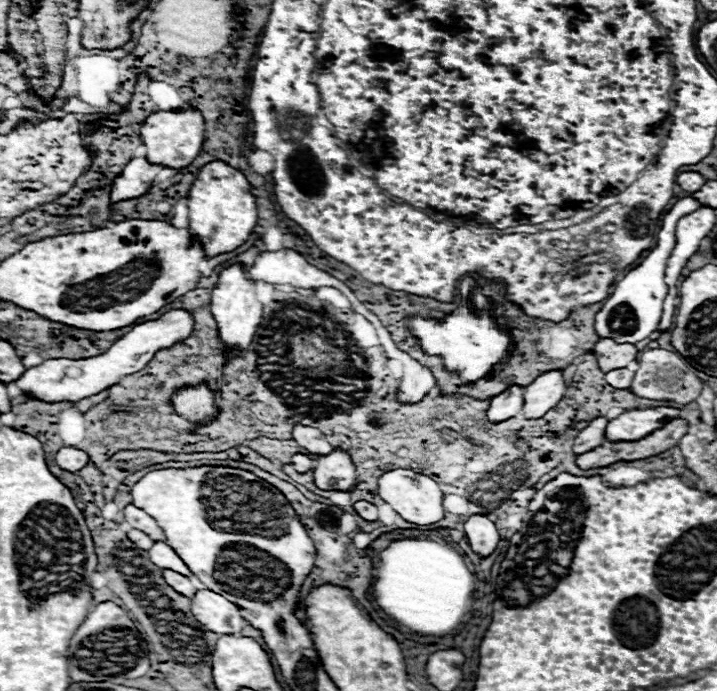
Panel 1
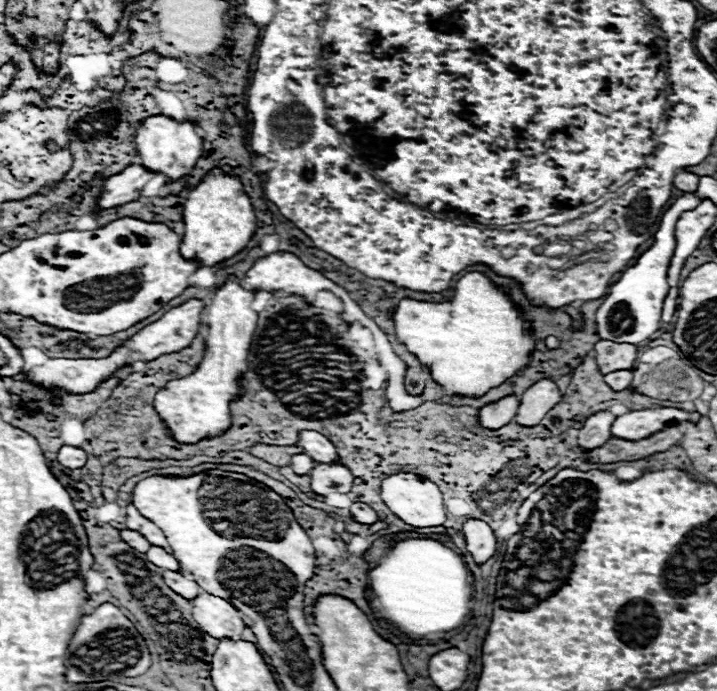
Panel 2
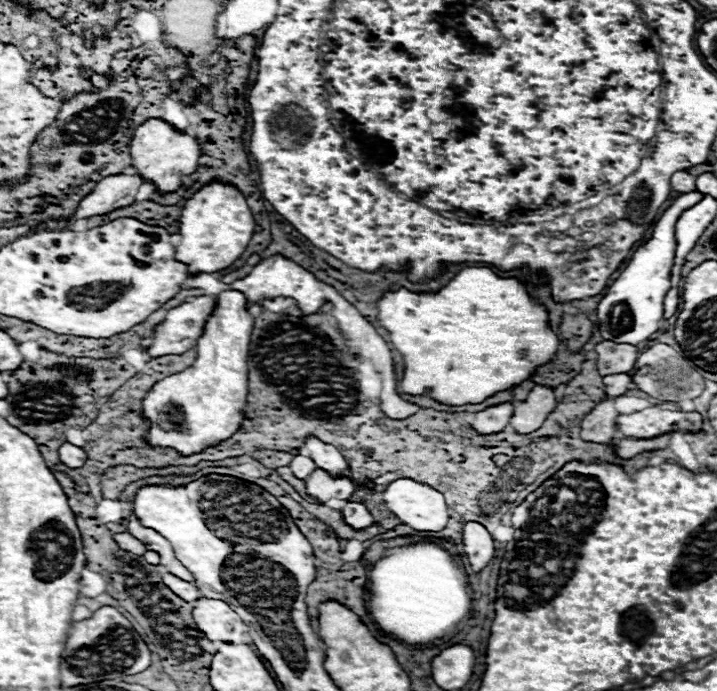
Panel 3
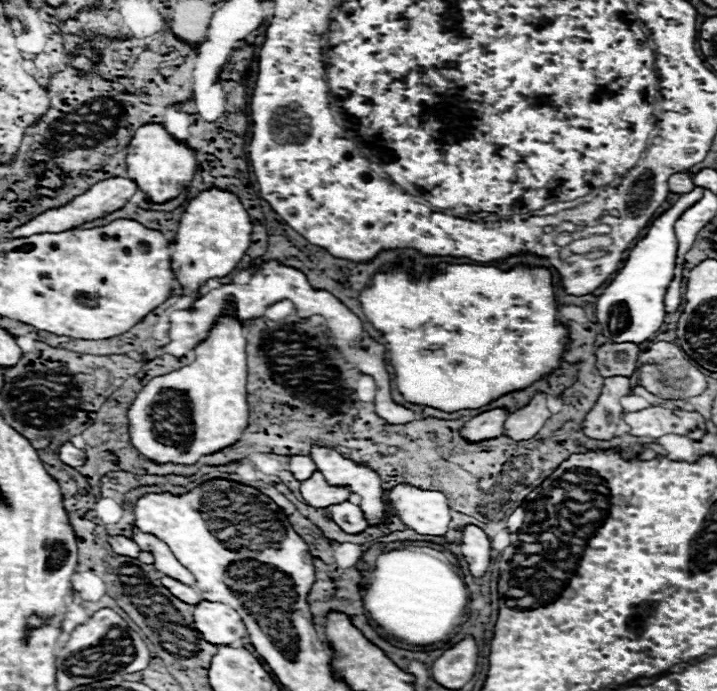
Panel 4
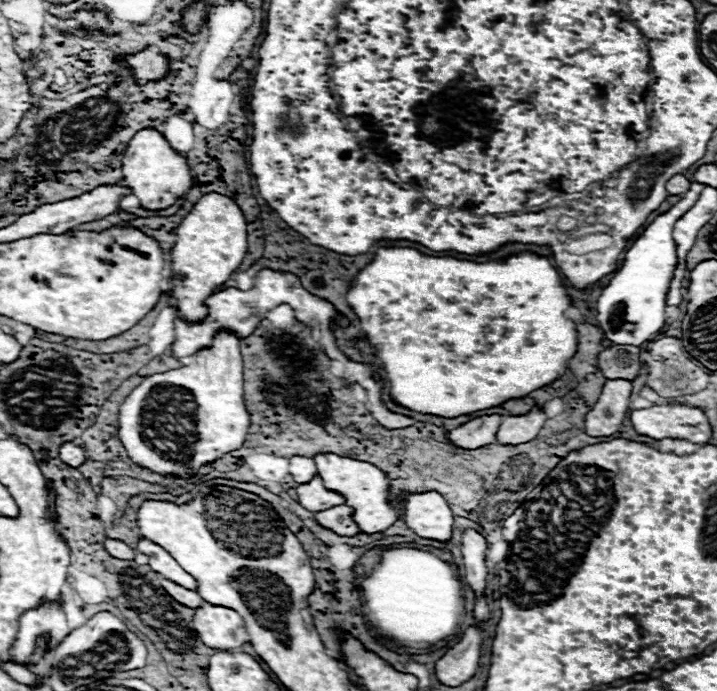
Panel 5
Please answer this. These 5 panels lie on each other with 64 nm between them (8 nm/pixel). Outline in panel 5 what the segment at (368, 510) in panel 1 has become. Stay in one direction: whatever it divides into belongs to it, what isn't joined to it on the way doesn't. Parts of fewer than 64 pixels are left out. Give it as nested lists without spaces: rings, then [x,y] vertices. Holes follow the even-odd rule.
[[[342,504],[342,506],[334,506],[334,508],[314,514],[314,520],[322,528],[330,528],[338,536],[354,536],[354,534],[358,534],[358,526],[354,524],[350,514],[352,514],[352,510]]]

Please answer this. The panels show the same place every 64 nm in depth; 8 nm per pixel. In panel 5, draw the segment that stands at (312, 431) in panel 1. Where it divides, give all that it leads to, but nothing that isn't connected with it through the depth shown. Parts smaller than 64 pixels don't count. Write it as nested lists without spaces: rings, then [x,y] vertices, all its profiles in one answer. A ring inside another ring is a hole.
[[[316,454],[314,462],[324,486],[328,486],[328,490],[336,490],[336,494],[344,494],[344,504],[352,506],[352,518],[360,526],[360,532],[384,532],[398,520],[398,508],[390,500],[390,480],[380,468],[336,454]]]

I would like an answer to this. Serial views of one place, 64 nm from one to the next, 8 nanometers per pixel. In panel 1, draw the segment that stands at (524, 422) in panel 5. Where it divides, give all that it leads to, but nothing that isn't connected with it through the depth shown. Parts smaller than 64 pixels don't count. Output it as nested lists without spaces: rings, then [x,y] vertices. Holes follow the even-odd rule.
[[[552,370],[546,374],[540,374],[530,386],[524,388],[524,410],[522,416],[528,420],[542,418],[548,410],[552,410],[560,398],[564,396],[564,380],[562,372]]]

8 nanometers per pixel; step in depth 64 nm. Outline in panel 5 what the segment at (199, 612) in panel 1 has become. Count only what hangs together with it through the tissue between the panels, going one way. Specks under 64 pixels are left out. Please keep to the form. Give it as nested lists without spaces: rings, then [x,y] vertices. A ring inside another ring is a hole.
[[[204,604],[192,618],[192,630],[204,646],[214,650],[238,650],[244,642],[250,642],[244,620],[224,606]]]

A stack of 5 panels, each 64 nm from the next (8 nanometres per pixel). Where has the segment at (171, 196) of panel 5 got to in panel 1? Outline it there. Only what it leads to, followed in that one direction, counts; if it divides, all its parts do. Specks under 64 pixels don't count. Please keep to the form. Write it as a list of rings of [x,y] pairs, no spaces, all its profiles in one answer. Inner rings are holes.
[[[184,110],[184,112],[154,112],[150,114],[142,128],[140,128],[142,144],[146,146],[146,160],[150,164],[160,164],[172,170],[188,168],[202,150],[204,142],[204,120],[198,110]]]

